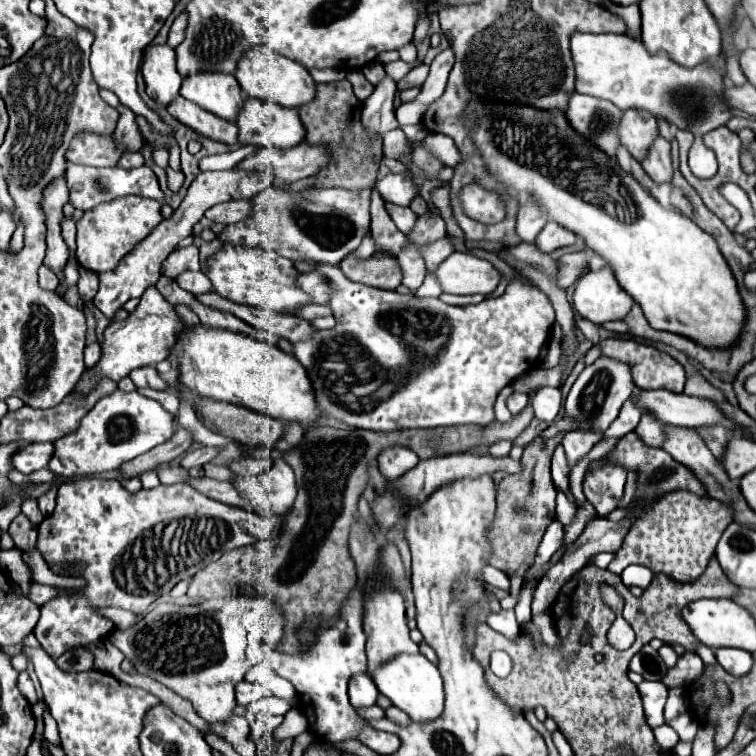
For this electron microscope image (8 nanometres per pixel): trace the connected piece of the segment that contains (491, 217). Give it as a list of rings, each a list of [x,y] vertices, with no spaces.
[[[476,183],[466,185],[460,192],[460,199],[464,199],[464,211],[468,211],[468,217],[490,225],[500,223],[506,217],[506,203],[500,199],[496,191],[488,191]]]

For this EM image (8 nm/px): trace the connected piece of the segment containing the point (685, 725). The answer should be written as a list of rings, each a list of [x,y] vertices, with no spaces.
[[[684,713],[684,715],[676,717],[670,725],[672,725],[672,727],[676,729],[676,733],[680,735],[680,741],[686,741],[686,743],[692,743],[692,741],[694,741],[696,731],[698,731],[698,723],[696,723],[696,719],[692,719],[692,715]]]

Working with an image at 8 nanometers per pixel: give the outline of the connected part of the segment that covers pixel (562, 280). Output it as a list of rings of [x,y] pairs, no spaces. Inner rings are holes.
[[[586,249],[586,251],[580,251],[580,253],[568,253],[564,257],[558,259],[558,267],[560,267],[560,273],[558,273],[558,285],[560,287],[570,287],[578,277],[580,273],[586,271],[586,265],[588,261],[594,257],[596,253]]]

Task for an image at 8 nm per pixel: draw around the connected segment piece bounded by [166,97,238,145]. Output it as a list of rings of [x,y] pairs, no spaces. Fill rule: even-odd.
[[[176,97],[168,107],[168,113],[174,115],[178,121],[182,121],[184,125],[188,125],[190,129],[212,137],[216,141],[234,145],[238,143],[238,127],[232,121],[220,119],[218,115],[212,115],[210,111],[198,107],[196,103],[184,99],[184,97]]]

